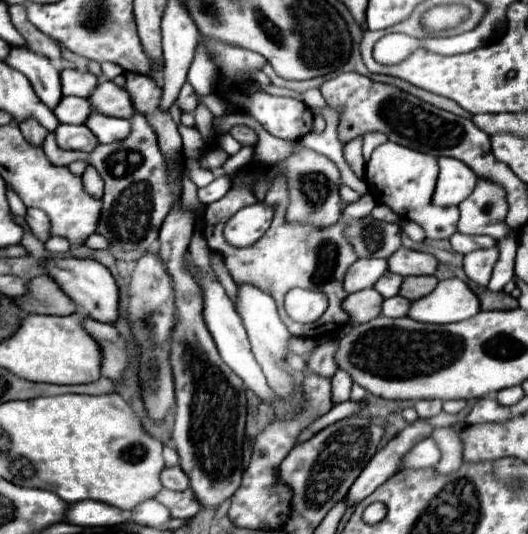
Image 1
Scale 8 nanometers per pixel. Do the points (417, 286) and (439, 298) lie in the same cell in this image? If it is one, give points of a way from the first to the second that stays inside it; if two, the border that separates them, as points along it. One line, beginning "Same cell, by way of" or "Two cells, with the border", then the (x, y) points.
Two cells, with the border (411, 302), (422, 299), (422, 297), (432, 293), (438, 286), (438, 283)

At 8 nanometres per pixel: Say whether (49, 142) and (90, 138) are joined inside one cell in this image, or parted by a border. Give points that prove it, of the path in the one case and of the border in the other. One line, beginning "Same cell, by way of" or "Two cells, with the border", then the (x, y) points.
Two cells, with the border (56, 137), (57, 144), (62, 149), (74, 150), (77, 152), (89, 154)

